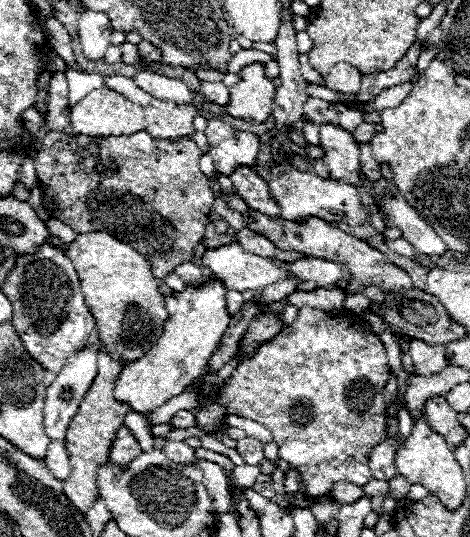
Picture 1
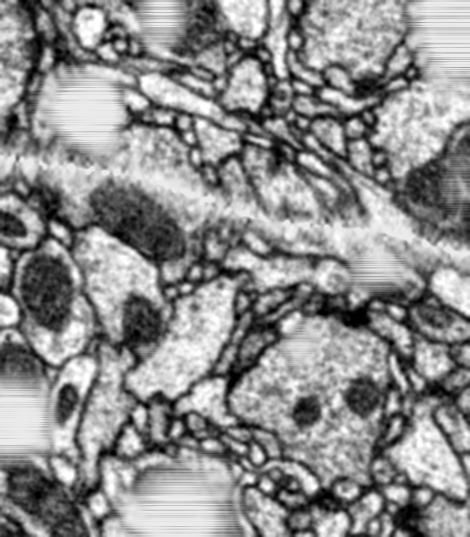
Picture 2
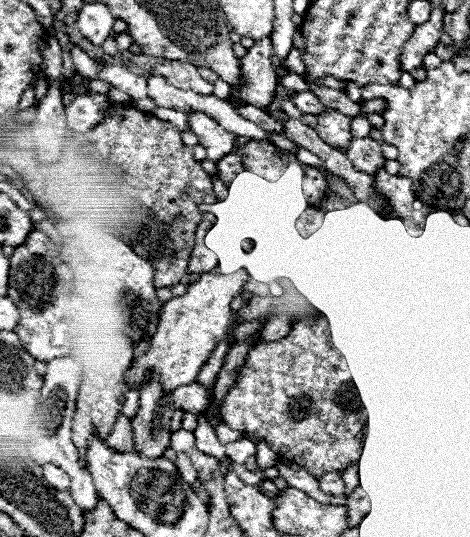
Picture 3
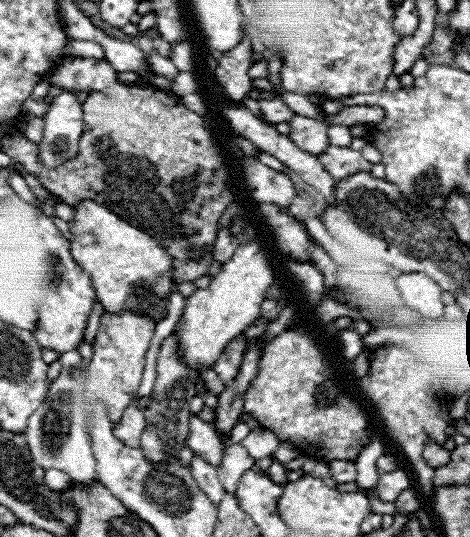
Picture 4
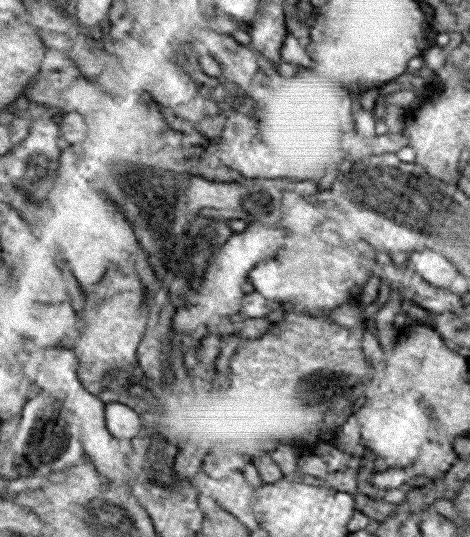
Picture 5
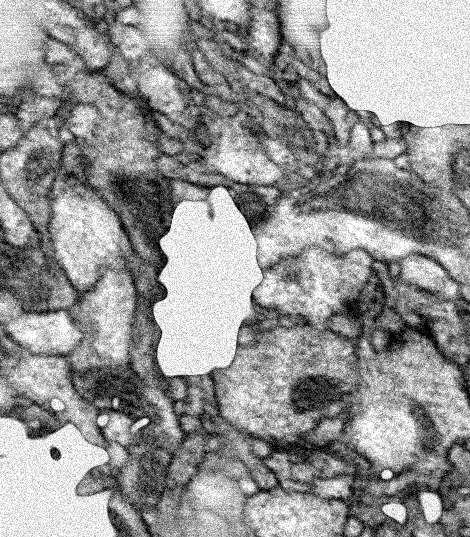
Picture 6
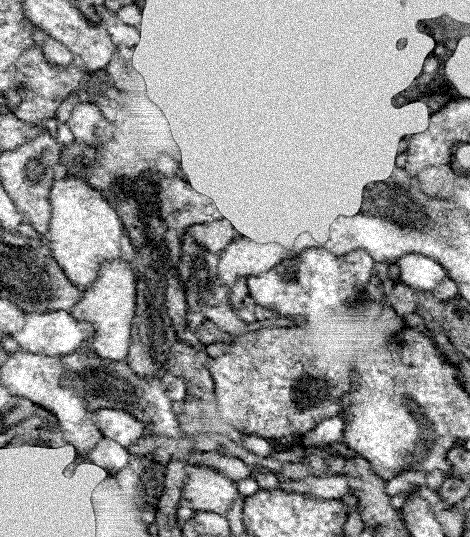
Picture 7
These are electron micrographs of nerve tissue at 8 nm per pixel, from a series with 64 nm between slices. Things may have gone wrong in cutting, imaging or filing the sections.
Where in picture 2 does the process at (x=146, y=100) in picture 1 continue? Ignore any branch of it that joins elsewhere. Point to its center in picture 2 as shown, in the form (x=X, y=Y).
(x=134, y=101)

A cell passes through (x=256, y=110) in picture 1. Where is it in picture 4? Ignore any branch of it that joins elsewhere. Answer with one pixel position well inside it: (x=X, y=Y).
(x=232, y=70)

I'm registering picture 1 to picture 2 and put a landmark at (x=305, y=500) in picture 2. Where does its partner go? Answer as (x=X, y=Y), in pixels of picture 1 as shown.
(x=298, y=499)

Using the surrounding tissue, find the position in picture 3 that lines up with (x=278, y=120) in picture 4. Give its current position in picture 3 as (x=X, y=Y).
(x=302, y=109)

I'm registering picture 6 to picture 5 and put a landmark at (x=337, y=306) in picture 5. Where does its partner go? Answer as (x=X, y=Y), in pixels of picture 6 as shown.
(x=332, y=313)

